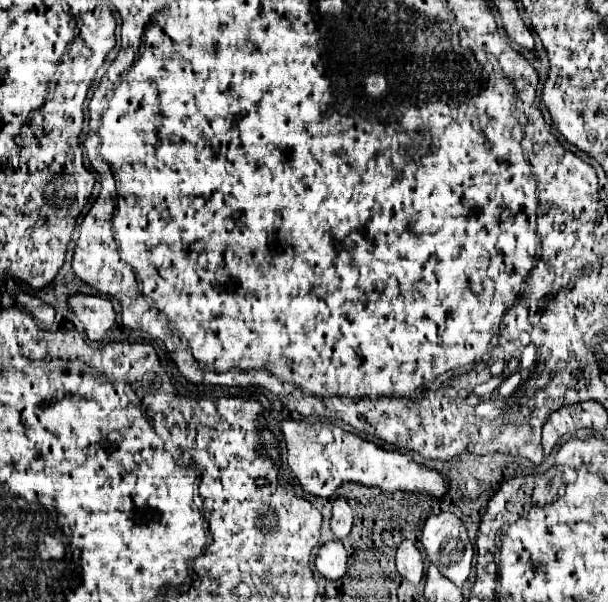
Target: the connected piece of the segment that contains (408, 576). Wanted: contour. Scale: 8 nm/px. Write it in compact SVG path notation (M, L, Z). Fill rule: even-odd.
M403 541L397 547L397 571L401 577L413 585L417 585L423 577L423 555L415 547L413 541Z

